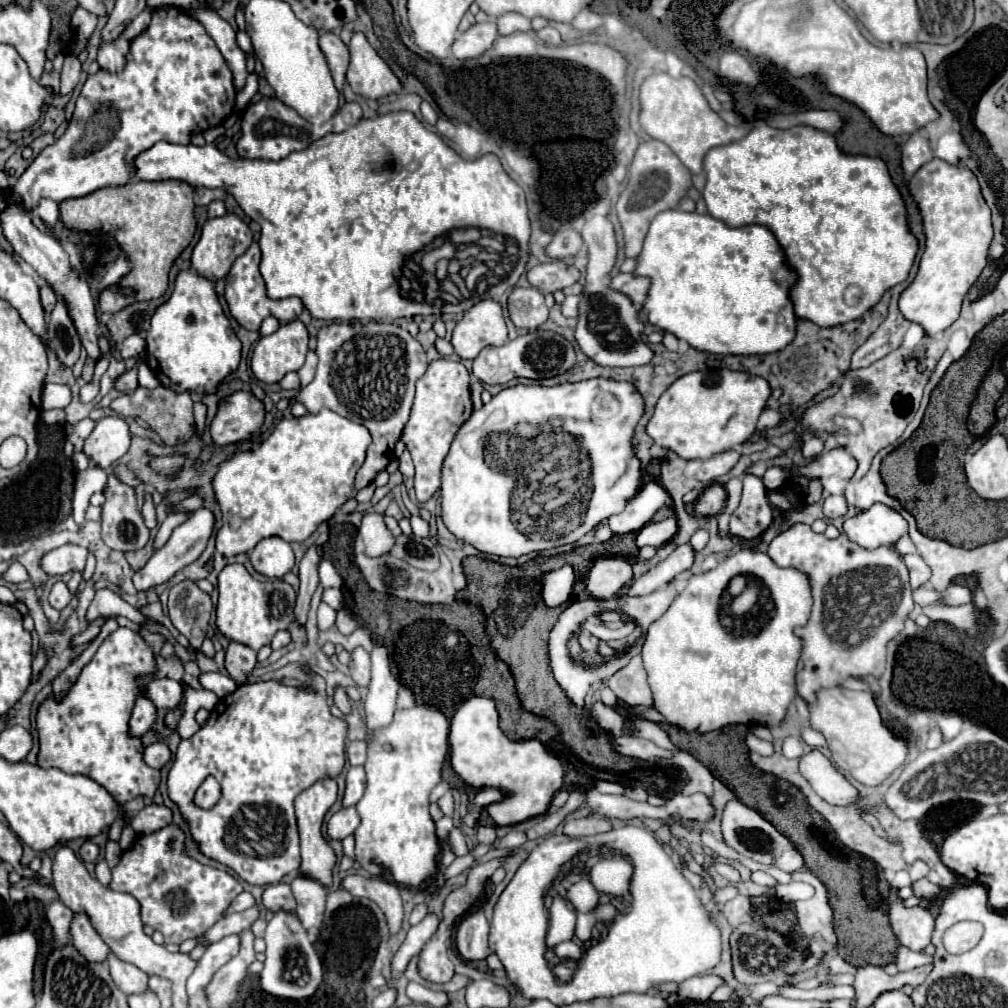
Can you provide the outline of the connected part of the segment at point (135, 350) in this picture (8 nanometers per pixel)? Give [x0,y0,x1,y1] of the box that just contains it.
[121,334,145,358]

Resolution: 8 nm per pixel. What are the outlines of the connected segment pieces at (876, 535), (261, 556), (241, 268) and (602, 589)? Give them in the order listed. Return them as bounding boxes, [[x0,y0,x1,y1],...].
[[843,504,907,550],[249,536,293,578],[225,242,303,332],[585,556,633,600]]

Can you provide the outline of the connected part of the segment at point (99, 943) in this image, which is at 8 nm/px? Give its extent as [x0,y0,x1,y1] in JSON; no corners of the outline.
[71,914,109,962]

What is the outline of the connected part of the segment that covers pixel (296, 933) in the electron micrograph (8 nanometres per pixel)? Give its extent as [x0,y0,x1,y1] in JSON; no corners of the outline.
[261,910,323,1000]

